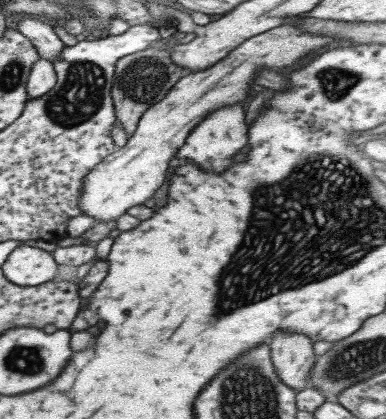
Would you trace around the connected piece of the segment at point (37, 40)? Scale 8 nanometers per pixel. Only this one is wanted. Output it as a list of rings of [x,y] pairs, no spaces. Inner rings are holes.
[[[35,16],[19,17],[16,30],[35,47],[39,58],[51,63],[59,59],[64,45],[51,29],[50,23]]]

